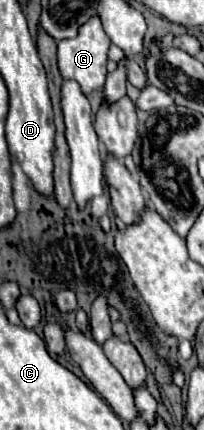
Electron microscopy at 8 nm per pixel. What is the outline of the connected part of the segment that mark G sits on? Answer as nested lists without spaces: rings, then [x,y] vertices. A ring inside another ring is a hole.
[[[93,16],[93,20],[89,20],[89,24],[85,24],[85,28],[81,28],[77,38],[61,40],[57,44],[57,64],[59,64],[59,72],[61,72],[63,80],[79,82],[83,94],[91,94],[95,90],[101,90],[105,84],[105,76],[107,76],[105,64],[107,64],[109,46],[111,46],[111,40],[105,34],[99,16]]]

